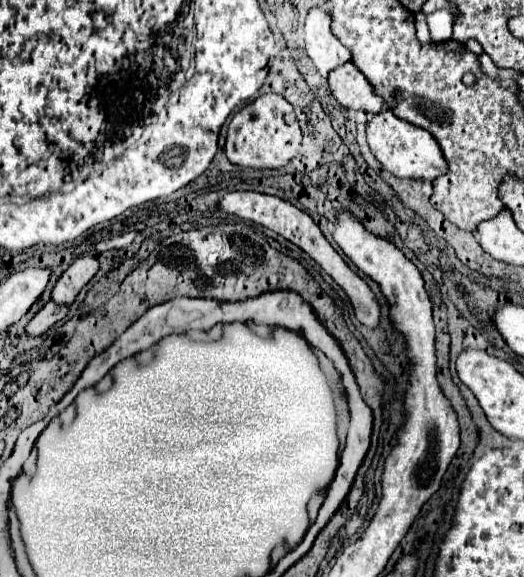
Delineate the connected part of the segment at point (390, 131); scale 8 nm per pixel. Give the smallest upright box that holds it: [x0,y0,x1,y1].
[367,110,447,180]

